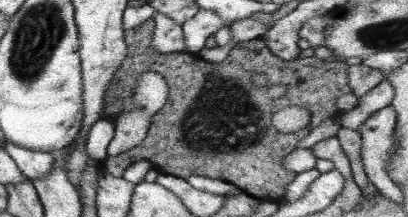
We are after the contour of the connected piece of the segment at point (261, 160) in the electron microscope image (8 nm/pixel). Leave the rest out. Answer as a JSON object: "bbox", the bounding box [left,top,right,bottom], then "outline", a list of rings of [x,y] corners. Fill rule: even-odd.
{"bbox":[103,19,352,201],"outline":[[[154,19],[147,20],[143,22],[140,26],[136,28],[128,29],[124,31],[125,43],[127,44],[126,56],[124,56],[124,61],[120,63],[120,69],[114,73],[114,77],[112,77],[112,81],[110,81],[110,87],[108,87],[108,91],[106,91],[105,102],[106,103],[114,103],[116,99],[120,98],[122,100],[122,114],[130,112],[133,109],[134,102],[132,102],[132,93],[134,93],[134,89],[136,89],[136,81],[138,81],[138,77],[140,74],[144,73],[158,73],[162,78],[164,78],[167,83],[169,94],[166,104],[160,110],[158,110],[158,114],[152,116],[152,126],[150,126],[150,130],[148,130],[148,134],[138,146],[133,146],[130,150],[127,150],[125,153],[120,153],[118,156],[110,157],[104,161],[103,168],[106,169],[112,176],[117,176],[120,178],[124,171],[128,166],[138,162],[139,160],[147,160],[152,167],[156,168],[159,172],[164,172],[168,174],[173,174],[178,178],[183,178],[188,180],[189,176],[192,174],[196,174],[196,176],[208,176],[208,178],[220,178],[220,180],[226,180],[226,182],[230,182],[232,185],[238,187],[241,192],[245,193],[248,196],[252,196],[254,198],[258,198],[261,201],[281,201],[286,194],[286,186],[290,184],[294,180],[296,173],[288,170],[285,166],[283,166],[283,160],[298,146],[298,143],[306,138],[310,131],[313,131],[316,127],[320,126],[326,118],[332,118],[332,116],[339,117],[342,113],[342,110],[339,110],[338,99],[342,98],[342,96],[346,96],[346,94],[350,94],[352,89],[348,85],[348,66],[346,64],[346,60],[337,59],[334,62],[324,62],[320,63],[315,57],[306,57],[300,56],[296,61],[286,62],[278,56],[272,54],[266,43],[262,38],[254,38],[249,41],[240,42],[237,46],[233,47],[230,53],[228,54],[228,58],[224,60],[224,62],[220,62],[220,64],[213,64],[210,62],[204,61],[198,54],[188,54],[184,51],[176,52],[176,53],[168,53],[168,54],[158,54],[154,47],[152,46],[153,39],[153,30],[155,27]],[[254,74],[265,74],[266,75],[266,84],[264,86],[256,86],[252,83],[251,79]],[[277,84],[283,84],[286,86],[286,93],[284,96],[280,96],[280,98],[270,98],[266,93],[269,88],[272,86],[276,86]],[[288,106],[300,106],[302,108],[306,108],[311,113],[311,123],[308,128],[302,128],[302,130],[298,130],[294,133],[282,133],[276,130],[276,128],[271,125],[271,117],[277,110],[281,108],[286,108]]]}

